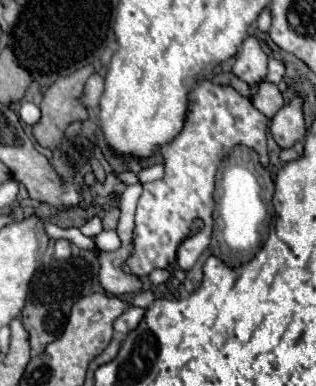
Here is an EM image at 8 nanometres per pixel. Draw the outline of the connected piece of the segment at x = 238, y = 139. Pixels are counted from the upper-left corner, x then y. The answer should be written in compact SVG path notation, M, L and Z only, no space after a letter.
M200 82L190 94L192 106L186 116L184 130L166 146L160 148L164 158L164 178L158 182L146 182L144 192L136 208L134 228L134 254L127 260L131 272L146 276L156 268L170 268L176 264L176 250L180 242L190 234L194 220L210 220L214 212L214 176L218 164L228 152L244 144L258 152L260 164L268 168L266 132L270 120L258 112L248 98L240 96L232 86Z

